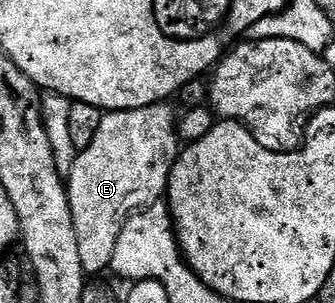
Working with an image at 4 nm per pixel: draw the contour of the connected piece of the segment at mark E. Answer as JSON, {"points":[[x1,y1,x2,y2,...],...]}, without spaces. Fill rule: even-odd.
{"points":[[156,102,154,106,147,108,131,108,130,110,111,110,101,115,99,132,95,132,95,140,91,140,91,145,86,150,78,153,74,160,74,166,67,175,67,189,69,191,69,207,71,208,71,220,75,224,75,240,79,242,79,260,83,262,83,268,86,275,101,274,104,270,108,271,113,264,115,256,115,244,123,232,125,223,137,213,138,210,144,210,146,206,153,206,166,197,169,188,169,174,173,170,173,164,177,161,179,153,179,118,175,113,174,107,165,102]]}

